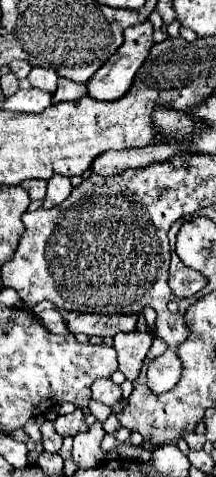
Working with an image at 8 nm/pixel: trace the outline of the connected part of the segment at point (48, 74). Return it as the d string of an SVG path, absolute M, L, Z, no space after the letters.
M33 67L27 79L29 79L29 83L31 83L33 87L37 87L37 89L45 89L45 91L55 93L59 75L57 75L51 67Z

